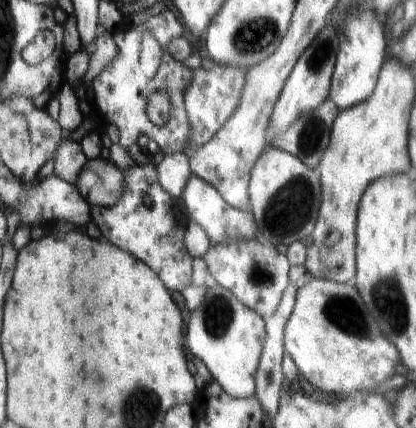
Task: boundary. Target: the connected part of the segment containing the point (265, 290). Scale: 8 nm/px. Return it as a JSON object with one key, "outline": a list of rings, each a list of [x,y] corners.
{"outline":[[[256,238],[241,245],[226,242],[211,246],[203,259],[208,265],[210,280],[229,290],[238,302],[255,310],[262,318],[276,312],[288,286],[291,267],[288,257],[279,254],[276,247],[265,247]]]}

